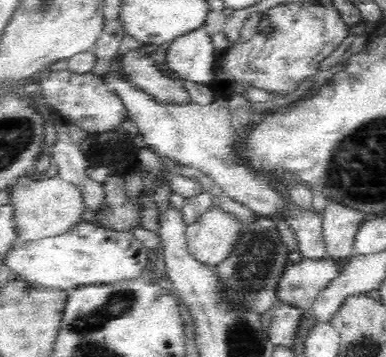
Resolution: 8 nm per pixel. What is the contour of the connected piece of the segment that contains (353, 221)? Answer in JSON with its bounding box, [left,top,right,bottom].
[321,200,365,263]

